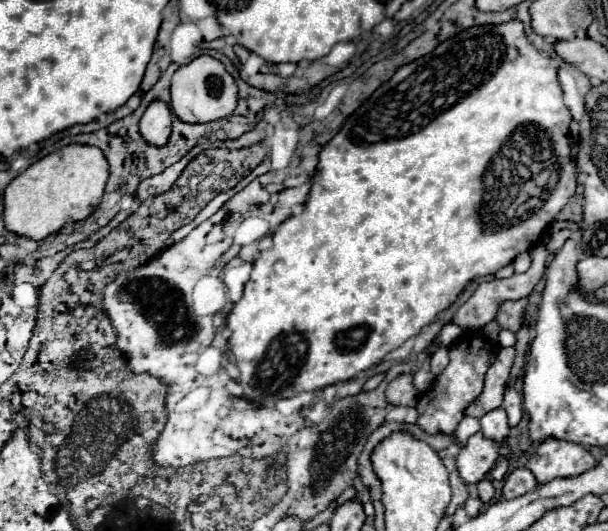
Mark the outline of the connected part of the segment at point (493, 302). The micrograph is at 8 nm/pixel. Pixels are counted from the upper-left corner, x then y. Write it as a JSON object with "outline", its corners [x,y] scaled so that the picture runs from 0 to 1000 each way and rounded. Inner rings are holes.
{"outline":[[[888,458],[888,461],[882,461],[882,465],[875,469],[875,499],[872,499],[872,507],[868,507],[865,514],[845,514],[845,518],[836,522],[836,525],[809,525],[809,529],[789,533],[786,544],[780,548],[780,556],[753,582],[753,589],[747,593],[743,605],[747,605],[750,612],[763,616],[763,620],[780,620],[780,623],[783,623],[783,620],[793,620],[799,608],[806,608],[806,605],[813,601],[819,578],[822,578],[832,563],[859,563],[859,559],[868,559],[872,548],[882,540],[885,525],[891,522],[895,507],[898,507],[898,480],[901,480],[901,473],[898,473],[898,465]]]}

